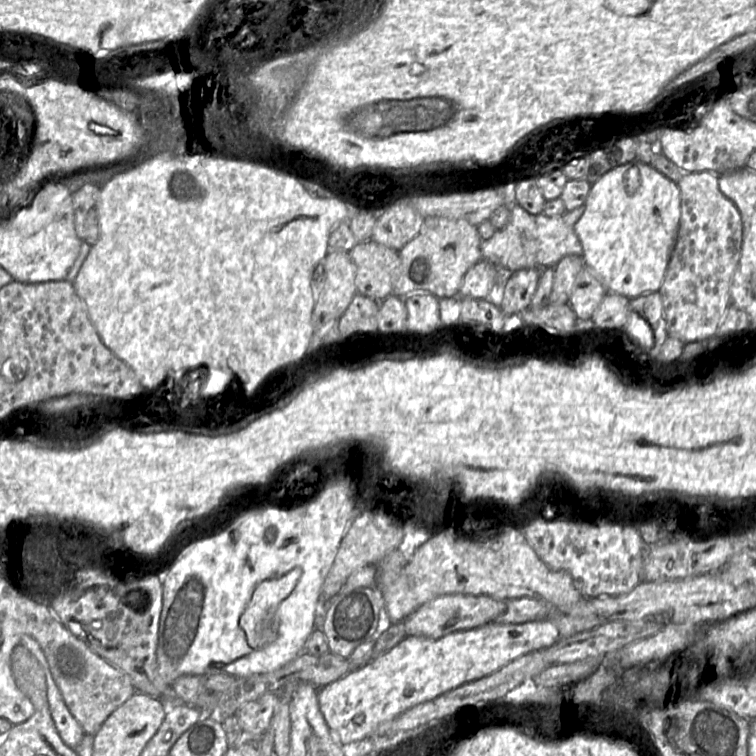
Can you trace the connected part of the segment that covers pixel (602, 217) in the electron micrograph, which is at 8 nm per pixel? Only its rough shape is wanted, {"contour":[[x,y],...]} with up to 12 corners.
{"contour":[[639,160],[591,185],[574,225],[608,293],[659,291],[681,192]]}

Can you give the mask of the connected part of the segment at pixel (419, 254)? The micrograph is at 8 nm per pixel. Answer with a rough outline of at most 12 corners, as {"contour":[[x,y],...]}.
{"contour":[[424,218],[392,295],[458,296],[482,259],[477,226]]}

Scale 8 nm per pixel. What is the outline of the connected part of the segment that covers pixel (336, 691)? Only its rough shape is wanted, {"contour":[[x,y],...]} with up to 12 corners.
{"contour":[[549,619],[406,636],[319,688],[342,746],[554,645]]}

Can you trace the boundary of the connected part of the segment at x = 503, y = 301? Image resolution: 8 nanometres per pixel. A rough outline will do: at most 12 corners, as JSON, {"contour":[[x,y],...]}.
{"contour":[[540,268],[514,272],[492,300],[505,316],[530,306]]}

